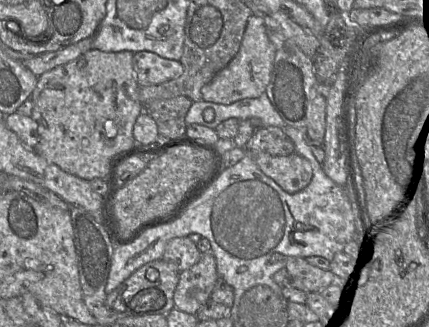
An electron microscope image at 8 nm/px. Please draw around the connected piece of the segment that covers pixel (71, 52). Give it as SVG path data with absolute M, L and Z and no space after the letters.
M88 37L61 50L36 55L23 63L38 77L57 66L77 59L92 49L92 43L93 37Z

